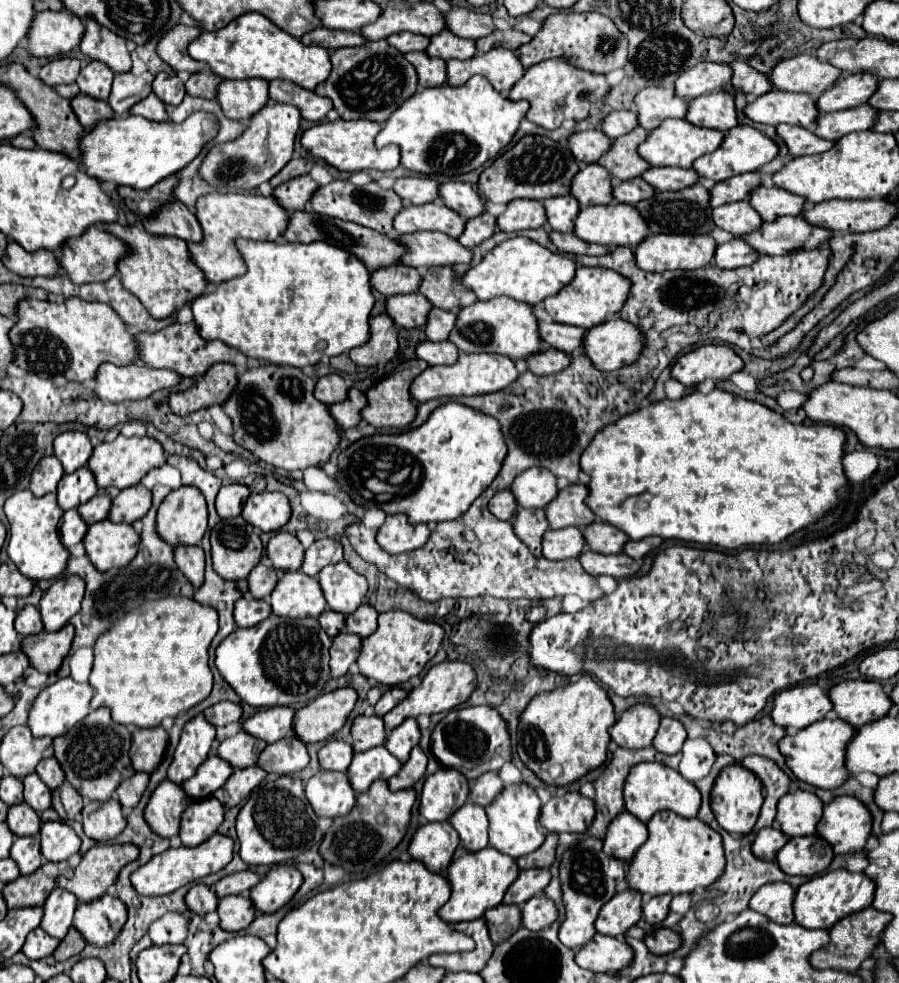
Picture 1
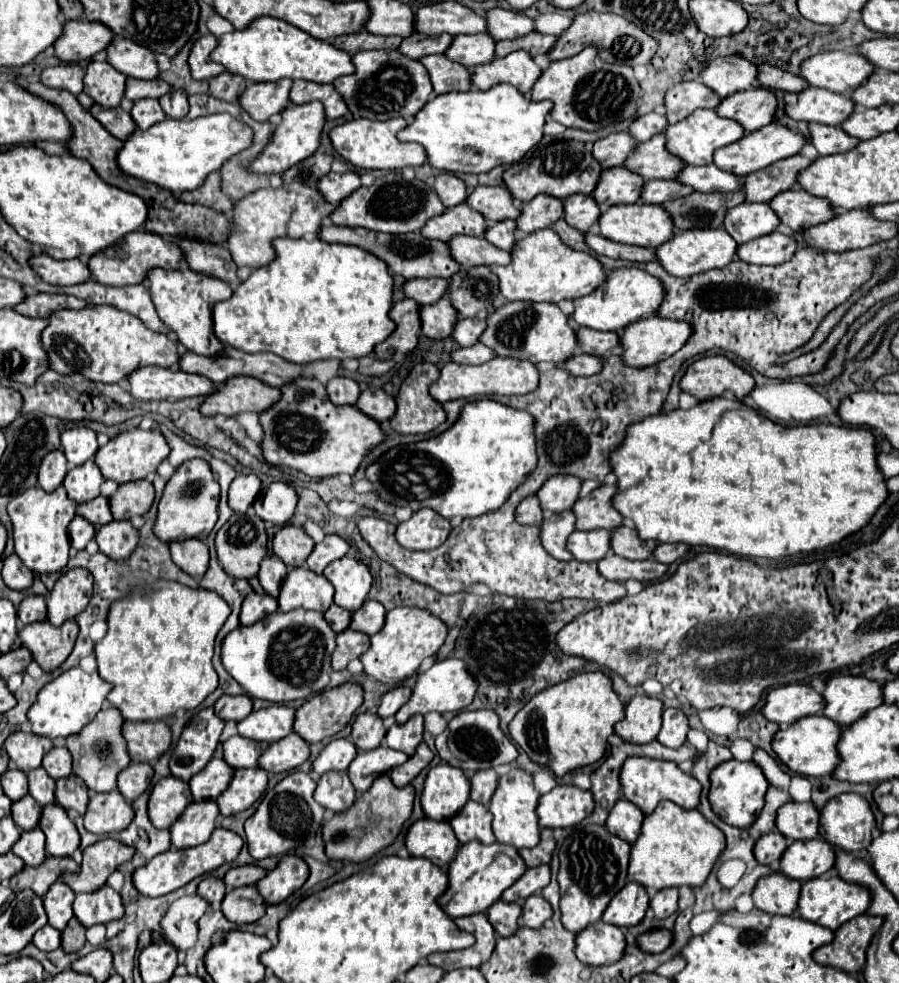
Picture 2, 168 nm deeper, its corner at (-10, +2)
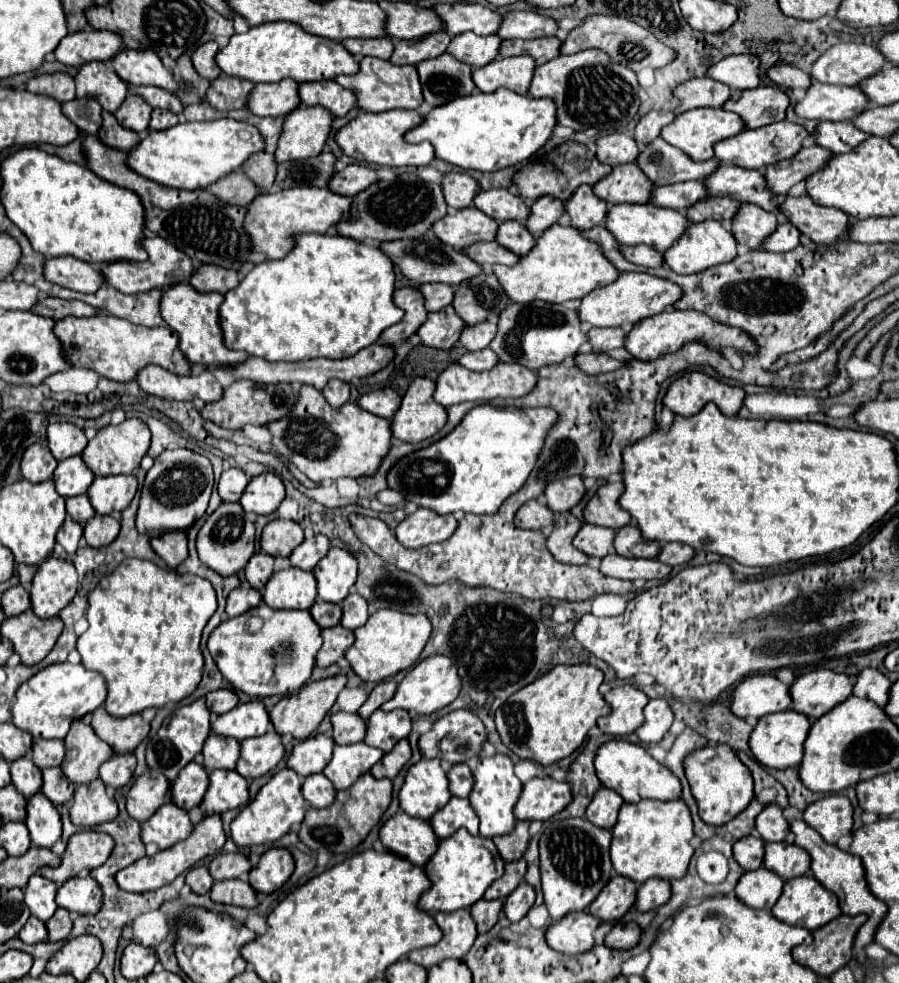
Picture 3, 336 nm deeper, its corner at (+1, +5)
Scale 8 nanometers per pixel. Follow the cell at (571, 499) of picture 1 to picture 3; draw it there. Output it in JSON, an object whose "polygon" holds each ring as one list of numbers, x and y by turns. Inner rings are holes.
{"polygon":[[607,483,599,487,595,497,585,507,585,521,591,525,621,529,631,521,631,515,619,507,619,497,623,495,623,483]]}

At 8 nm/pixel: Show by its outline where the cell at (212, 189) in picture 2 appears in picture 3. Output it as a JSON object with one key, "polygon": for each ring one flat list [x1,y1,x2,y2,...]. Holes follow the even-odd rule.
{"polygon":[[243,171,231,173,231,175,227,175,227,177,223,177,217,183,207,187,207,191,217,195,219,199,223,199,231,205,241,205,241,207,247,207,257,197,255,189,259,195,261,193,259,187,255,187,255,183]]}

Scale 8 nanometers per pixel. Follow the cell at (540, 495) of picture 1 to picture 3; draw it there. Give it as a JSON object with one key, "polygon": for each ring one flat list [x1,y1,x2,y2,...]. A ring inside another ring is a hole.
{"polygon":[[567,477,567,479,557,479,547,485,545,489,545,499,547,507,551,511,571,511,585,495,585,485,581,477]]}

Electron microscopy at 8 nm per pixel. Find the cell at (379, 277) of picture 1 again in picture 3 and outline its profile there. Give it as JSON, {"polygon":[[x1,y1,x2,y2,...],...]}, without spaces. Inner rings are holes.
{"polygon":[[425,283,419,287,421,293,427,299,427,309,429,311,441,311,447,305,453,303,453,287,451,285,443,285,443,283]]}

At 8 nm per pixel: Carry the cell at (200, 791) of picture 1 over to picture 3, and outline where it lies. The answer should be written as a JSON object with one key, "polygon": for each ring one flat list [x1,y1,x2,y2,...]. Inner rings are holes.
{"polygon":[[191,761,191,765,187,765,187,769,183,769,183,773,179,773,179,777,171,785,173,803,185,811,191,811,201,803,207,785,209,785,209,775,199,763]]}

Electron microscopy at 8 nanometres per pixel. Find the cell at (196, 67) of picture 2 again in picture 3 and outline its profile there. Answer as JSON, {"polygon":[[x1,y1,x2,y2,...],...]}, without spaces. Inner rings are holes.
{"polygon":[[209,41,205,45,201,45,195,53,193,53,193,65,197,69,197,73,201,77,207,77,209,81,217,79,221,75,219,65,215,63,215,55,219,51,219,45,215,41]]}

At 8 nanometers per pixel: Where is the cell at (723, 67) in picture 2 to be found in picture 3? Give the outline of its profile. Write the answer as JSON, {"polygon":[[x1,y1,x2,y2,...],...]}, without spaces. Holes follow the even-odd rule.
{"polygon":[[729,55,709,69,709,75,733,89,755,89,761,83,757,55]]}

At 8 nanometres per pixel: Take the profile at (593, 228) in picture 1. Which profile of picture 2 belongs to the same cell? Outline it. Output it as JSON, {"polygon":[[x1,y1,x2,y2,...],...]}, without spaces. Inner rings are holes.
{"polygon":[[644,202,628,204,628,206,610,206,602,216,598,218,598,230,602,236,622,242,622,244,634,244,634,246,646,246,646,248,658,248,666,240,672,238,674,226,670,216,662,206,650,206]]}

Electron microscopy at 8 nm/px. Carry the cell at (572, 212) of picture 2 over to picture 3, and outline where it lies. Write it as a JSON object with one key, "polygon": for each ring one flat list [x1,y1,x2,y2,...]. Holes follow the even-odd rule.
{"polygon":[[581,185,565,203,565,209,571,217,571,225,581,231,601,225,607,217,607,203,595,197,591,185]]}

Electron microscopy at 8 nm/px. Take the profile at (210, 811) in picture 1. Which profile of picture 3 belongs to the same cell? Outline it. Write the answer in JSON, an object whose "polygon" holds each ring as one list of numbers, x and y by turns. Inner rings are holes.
{"polygon":[[167,803,155,811,147,823,141,823,141,841,145,845,155,843,159,849,165,849,183,841,191,829,193,825,189,821,189,813,173,803]]}

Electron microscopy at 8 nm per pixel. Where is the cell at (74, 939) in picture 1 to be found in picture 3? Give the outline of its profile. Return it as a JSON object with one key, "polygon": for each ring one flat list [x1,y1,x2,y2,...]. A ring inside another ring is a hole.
{"polygon":[[57,909,55,915,45,923,47,933,49,933,49,941,63,941,69,937,73,921,71,921,71,913,67,909]]}

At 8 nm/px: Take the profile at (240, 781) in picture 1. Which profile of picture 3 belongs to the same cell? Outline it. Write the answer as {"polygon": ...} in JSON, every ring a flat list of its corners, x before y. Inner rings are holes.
{"polygon":[[213,771,209,773,209,787,199,807,205,815,243,807,249,801,247,787,247,779,237,771]]}

